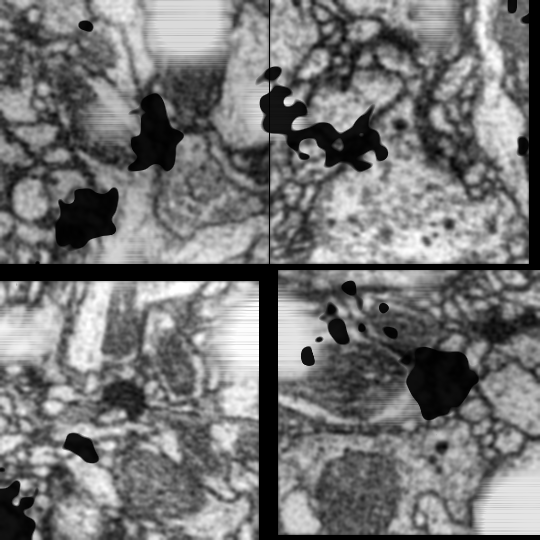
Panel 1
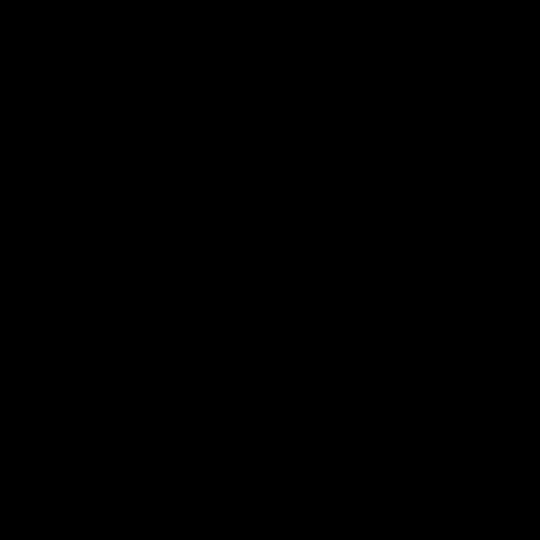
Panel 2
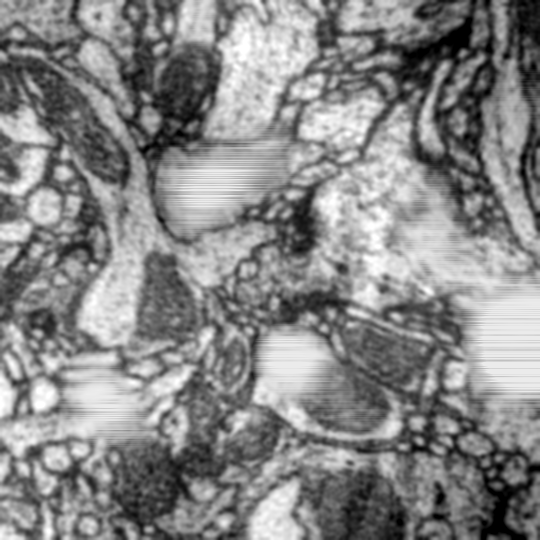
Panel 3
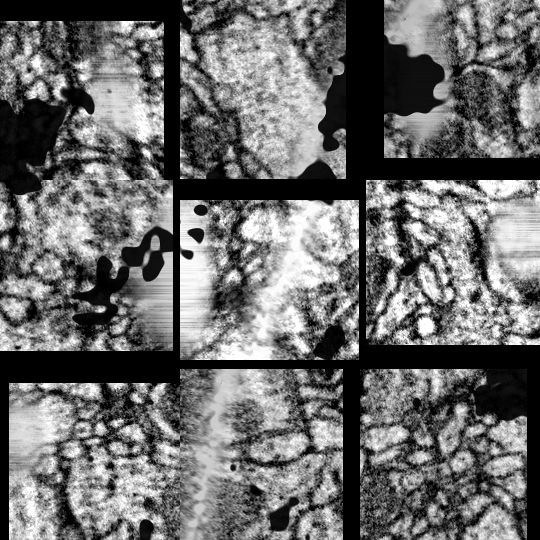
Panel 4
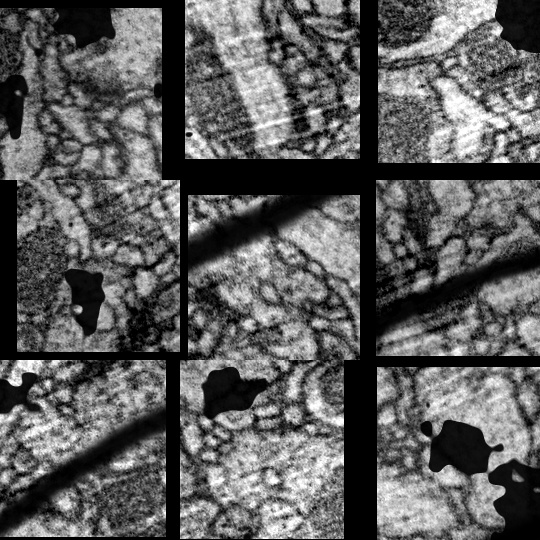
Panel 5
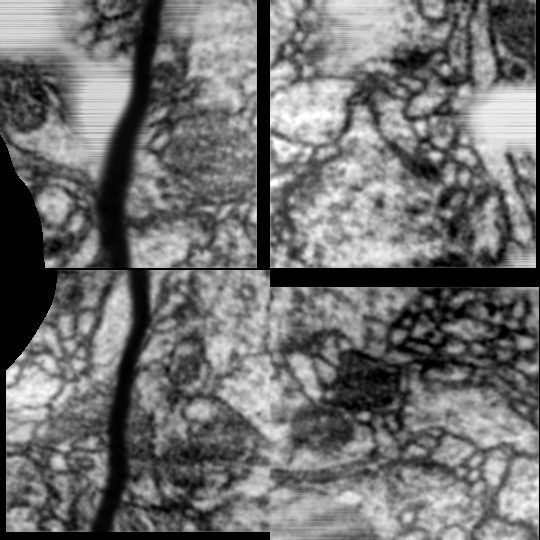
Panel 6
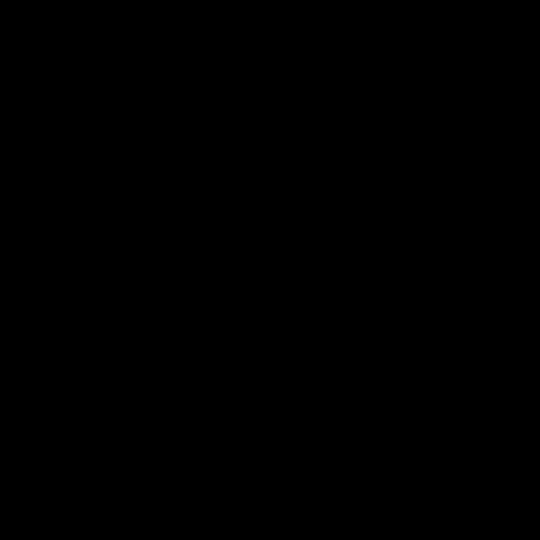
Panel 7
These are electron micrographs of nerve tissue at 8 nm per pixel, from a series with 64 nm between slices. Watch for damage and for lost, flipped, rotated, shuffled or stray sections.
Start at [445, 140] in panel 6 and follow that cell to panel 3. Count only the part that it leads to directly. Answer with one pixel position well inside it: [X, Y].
[458, 121]

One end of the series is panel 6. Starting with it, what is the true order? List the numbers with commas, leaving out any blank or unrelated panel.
6, 5, 3, 1, 4

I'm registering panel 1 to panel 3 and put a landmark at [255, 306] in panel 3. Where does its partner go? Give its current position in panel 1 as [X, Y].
[207, 326]

